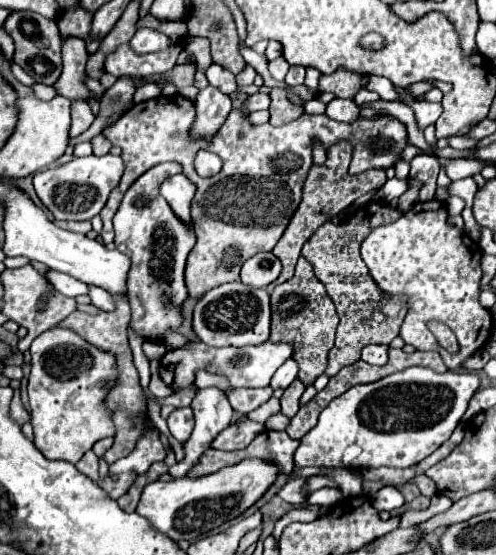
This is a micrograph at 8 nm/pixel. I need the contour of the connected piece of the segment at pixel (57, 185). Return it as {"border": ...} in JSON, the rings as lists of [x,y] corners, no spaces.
{"border":[[[84,156],[72,158],[68,164],[46,168],[34,174],[34,188],[42,204],[54,214],[56,220],[92,220],[104,208],[108,194],[116,188],[124,172],[120,156]]]}

